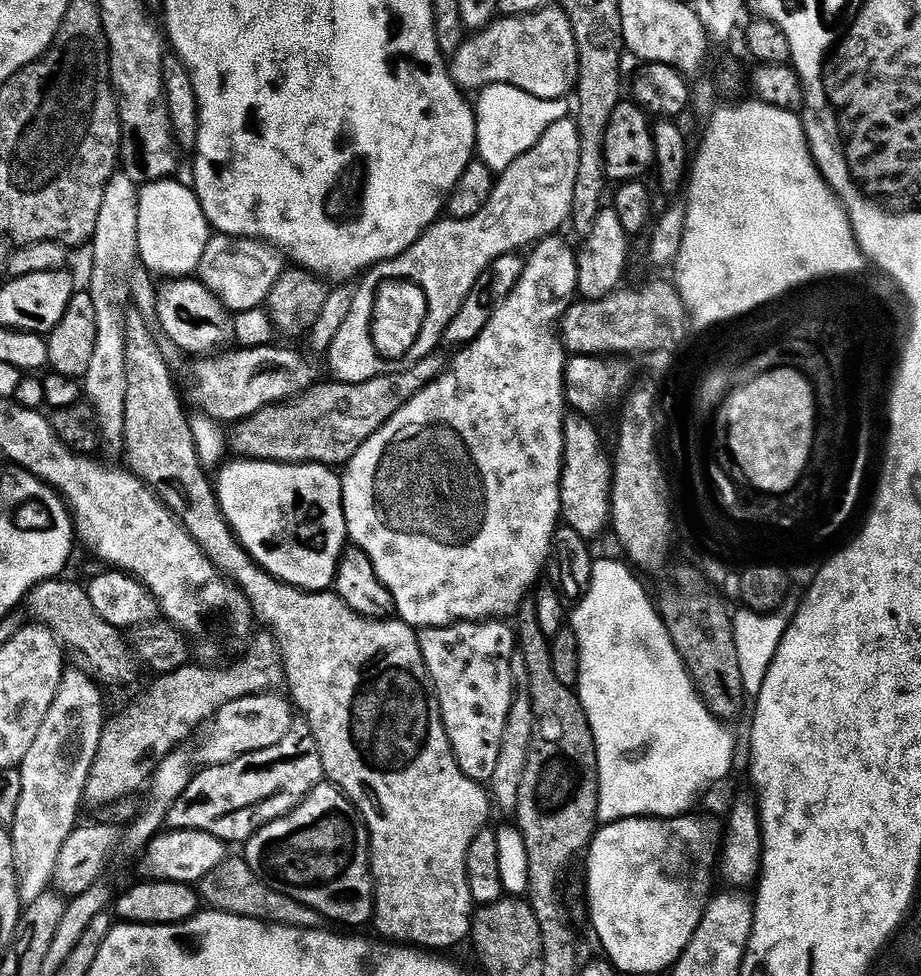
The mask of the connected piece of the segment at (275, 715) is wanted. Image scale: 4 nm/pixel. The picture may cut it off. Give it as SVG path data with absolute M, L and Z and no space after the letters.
M270 691L242 697L238 701L222 705L210 724L212 733L209 734L208 745L204 748L205 761L203 763L208 766L228 764L235 760L238 754L266 750L270 746L282 742L282 738L286 738L286 734L290 734L294 723L293 705L285 697L284 700L280 694Z

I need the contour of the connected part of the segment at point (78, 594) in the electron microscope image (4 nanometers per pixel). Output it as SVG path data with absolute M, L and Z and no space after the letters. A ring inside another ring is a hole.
M64 579L44 580L36 584L26 597L26 609L37 619L37 623L55 633L65 649L92 657L92 666L100 677L114 682L130 677L132 668L126 660L128 648L125 643L122 645L121 629L110 626L99 617L83 585L78 586Z

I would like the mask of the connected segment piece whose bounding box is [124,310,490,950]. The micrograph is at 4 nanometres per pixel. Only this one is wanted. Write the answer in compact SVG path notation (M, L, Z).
M135 310L129 311L124 317L124 337L126 338L126 414L124 415L124 439L126 449L128 448L128 460L131 471L139 476L161 500L164 505L172 511L172 515L187 528L188 533L195 540L196 545L210 558L210 562L221 574L227 574L231 583L243 592L244 597L250 602L255 619L260 620L265 629L271 631L276 637L276 642L284 661L284 674L286 677L287 691L292 691L290 700L297 709L305 712L306 723L312 729L314 738L318 742L318 748L322 754L322 766L325 777L335 784L341 792L347 796L353 804L360 819L368 828L368 846L370 849L370 863L372 866L372 887L376 894L376 906L374 909L374 925L381 932L383 939L388 942L407 942L420 950L440 950L436 948L452 948L469 939L472 935L472 918L474 905L470 898L470 882L466 878L466 854L474 842L474 838L489 823L488 808L490 809L490 796L485 785L479 780L471 780L466 773L458 766L454 758L454 750L450 746L450 738L444 729L444 723L440 717L439 707L434 699L434 693L430 687L428 671L424 669L424 659L420 649L420 638L417 629L405 624L399 618L387 620L369 620L366 616L360 616L342 598L337 596L335 591L306 592L298 588L292 588L288 584L276 580L268 572L262 571L246 551L236 540L231 528L224 521L220 513L220 504L216 501L213 481L209 473L200 465L198 450L195 449L194 436L191 433L191 422L189 413L184 413L184 404L176 393L176 384L172 381L173 369L164 360L162 353L157 348L157 337L153 329L148 328L140 313Z

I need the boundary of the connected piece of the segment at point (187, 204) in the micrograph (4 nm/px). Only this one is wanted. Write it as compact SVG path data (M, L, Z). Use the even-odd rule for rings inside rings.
M169 178L166 180L159 180L153 184L146 184L140 188L140 197L138 198L138 260L141 265L149 269L152 275L156 278L188 278L193 274L199 273L200 263L202 262L202 254L206 250L210 239L210 225L206 214L200 205L200 199L196 197L195 191L191 187L188 188L184 184L179 184L179 179Z

